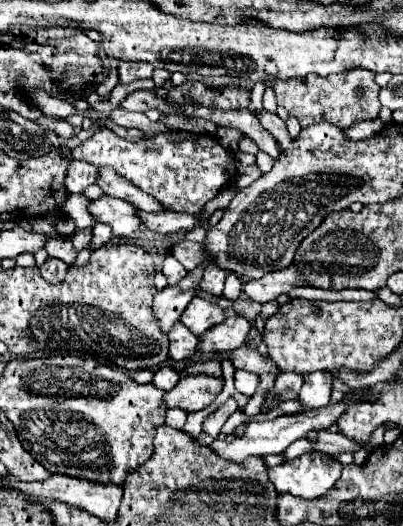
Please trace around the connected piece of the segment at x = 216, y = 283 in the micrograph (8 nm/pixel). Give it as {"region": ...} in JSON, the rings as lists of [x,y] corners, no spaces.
{"region":[[[210,265],[206,271],[204,271],[204,277],[202,277],[202,291],[206,293],[212,293],[212,295],[220,295],[222,293],[222,287],[224,287],[224,277],[226,277],[226,271],[216,267],[216,265]]]}

